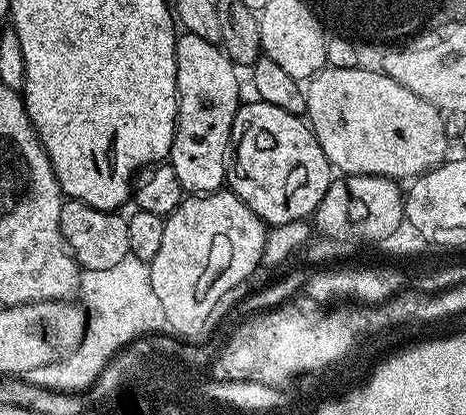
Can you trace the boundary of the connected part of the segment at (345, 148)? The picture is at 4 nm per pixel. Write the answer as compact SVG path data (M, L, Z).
M377 68L321 69L305 86L308 124L331 166L342 175L376 175L391 179L421 177L447 160L446 121L442 110L428 99L412 95L408 87L400 87L396 79Z

